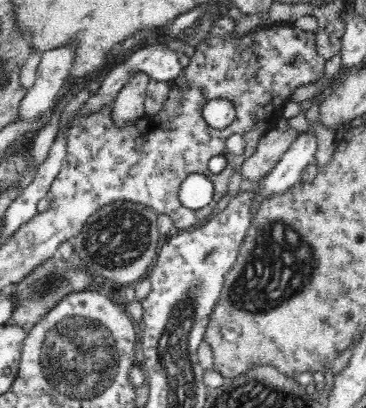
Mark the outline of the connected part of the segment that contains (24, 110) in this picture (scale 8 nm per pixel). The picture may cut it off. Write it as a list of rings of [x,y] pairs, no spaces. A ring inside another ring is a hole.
[[[68,45],[61,49],[54,49],[42,54],[40,64],[37,70],[37,79],[31,88],[27,89],[27,94],[20,102],[20,109],[16,118],[17,122],[31,122],[39,119],[43,115],[48,115],[56,104],[55,98],[61,92],[65,81],[70,78],[71,66],[75,54],[75,45]]]

